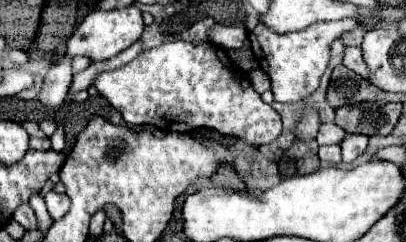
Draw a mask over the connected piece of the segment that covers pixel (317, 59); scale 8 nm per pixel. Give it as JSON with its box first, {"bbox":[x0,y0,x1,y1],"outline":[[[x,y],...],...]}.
{"bbox":[250,19,358,105],"outline":[[[340,19],[340,21],[320,21],[320,23],[312,23],[310,27],[302,29],[302,31],[296,31],[296,33],[284,33],[284,35],[278,35],[278,33],[272,33],[270,29],[266,29],[264,25],[256,25],[252,31],[250,31],[250,45],[252,45],[252,51],[256,53],[258,57],[258,47],[262,51],[262,57],[266,63],[260,63],[264,65],[262,71],[268,73],[270,81],[272,81],[272,93],[274,93],[274,101],[278,103],[288,103],[288,105],[294,105],[294,103],[304,103],[320,85],[320,77],[324,75],[326,67],[328,67],[328,61],[330,61],[330,45],[334,39],[342,37],[342,33],[346,31],[352,31],[356,29],[358,23],[354,23],[354,19]]]}

